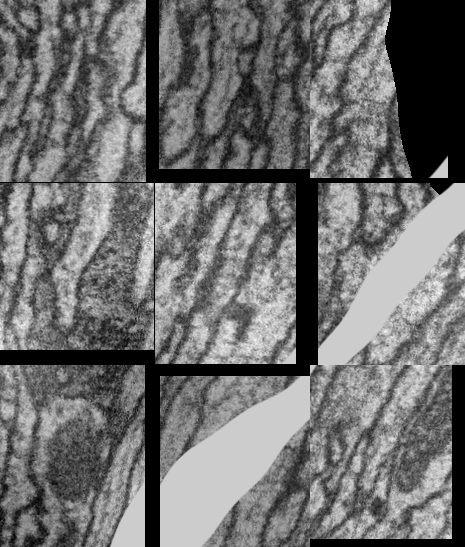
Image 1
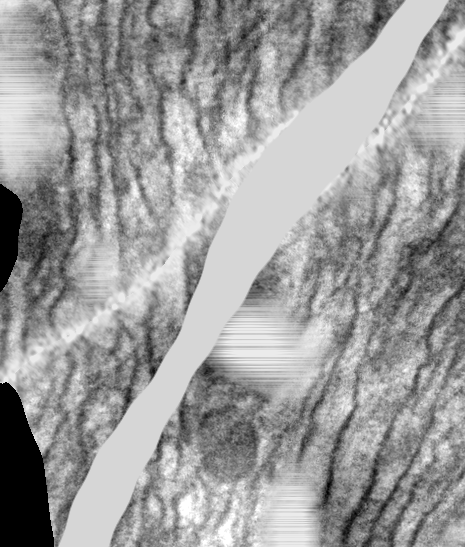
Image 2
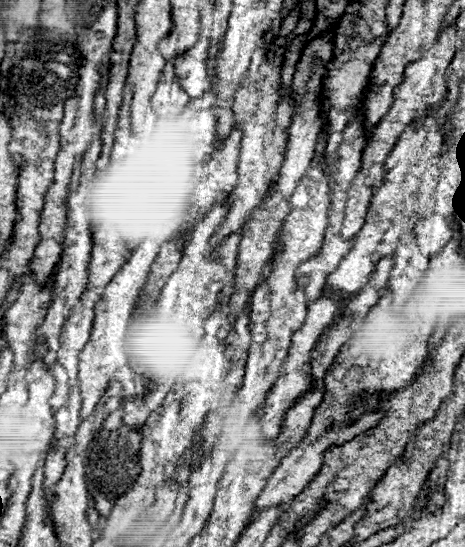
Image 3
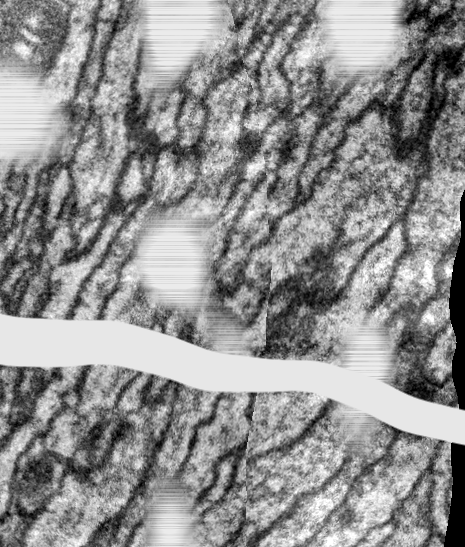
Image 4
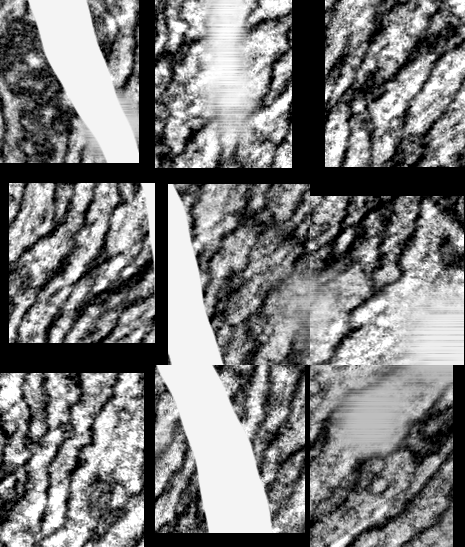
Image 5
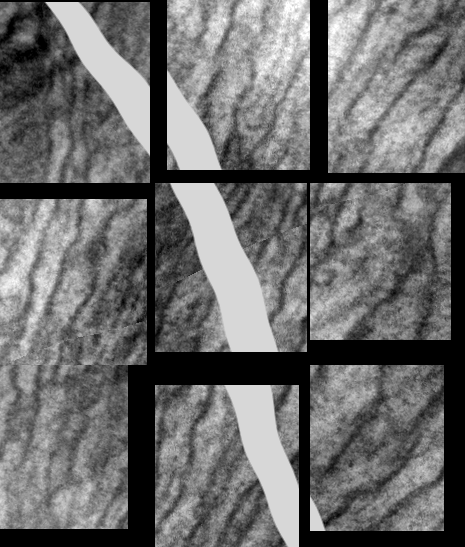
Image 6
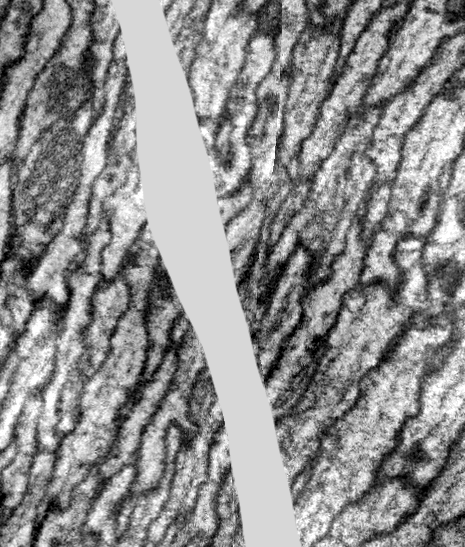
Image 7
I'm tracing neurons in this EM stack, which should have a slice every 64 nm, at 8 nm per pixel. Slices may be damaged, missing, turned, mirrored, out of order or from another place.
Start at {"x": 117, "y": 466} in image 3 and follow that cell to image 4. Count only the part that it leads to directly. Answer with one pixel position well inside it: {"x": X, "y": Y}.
{"x": 39, "y": 474}

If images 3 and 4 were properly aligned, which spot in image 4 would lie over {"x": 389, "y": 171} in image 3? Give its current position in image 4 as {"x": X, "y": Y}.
{"x": 356, "y": 129}

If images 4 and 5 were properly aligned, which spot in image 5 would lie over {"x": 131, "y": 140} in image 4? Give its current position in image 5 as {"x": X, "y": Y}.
{"x": 176, "y": 157}

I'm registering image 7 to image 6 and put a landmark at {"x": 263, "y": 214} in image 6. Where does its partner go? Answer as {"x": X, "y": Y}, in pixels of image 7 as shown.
{"x": 325, "y": 211}

